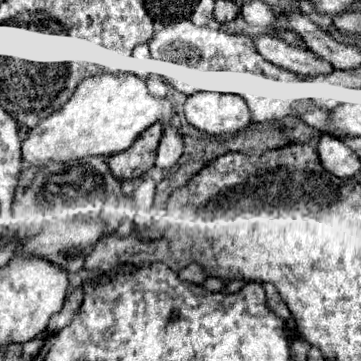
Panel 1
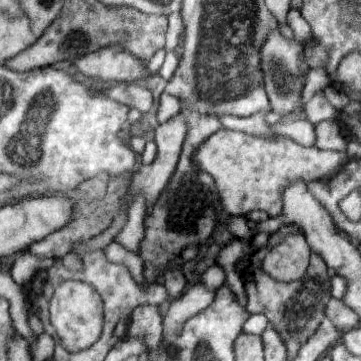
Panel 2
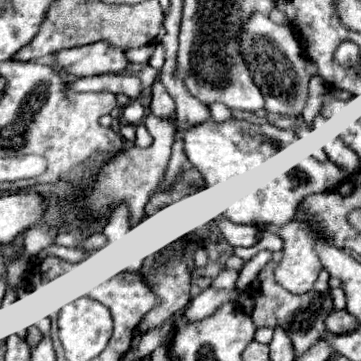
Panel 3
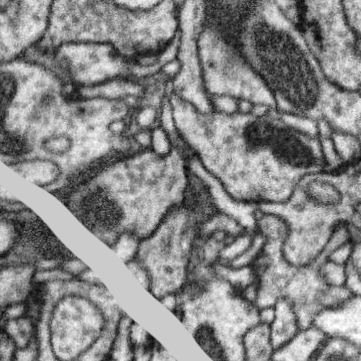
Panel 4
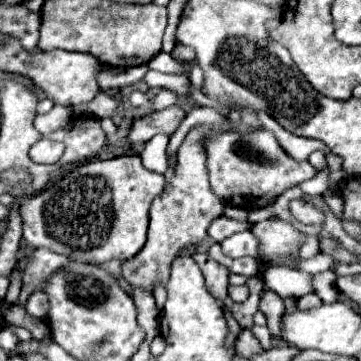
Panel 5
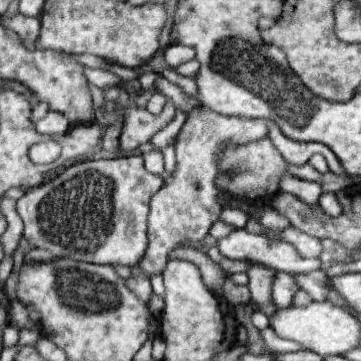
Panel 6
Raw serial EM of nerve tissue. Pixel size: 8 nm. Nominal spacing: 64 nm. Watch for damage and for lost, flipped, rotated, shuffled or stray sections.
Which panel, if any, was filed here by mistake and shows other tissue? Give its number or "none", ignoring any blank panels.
1

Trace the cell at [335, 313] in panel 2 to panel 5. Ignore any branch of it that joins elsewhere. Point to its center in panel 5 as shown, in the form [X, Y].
[308, 302]

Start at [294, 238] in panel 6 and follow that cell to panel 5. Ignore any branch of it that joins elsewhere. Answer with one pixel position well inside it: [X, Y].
[310, 249]

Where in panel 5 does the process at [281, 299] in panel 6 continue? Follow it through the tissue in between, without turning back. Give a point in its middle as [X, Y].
[288, 282]

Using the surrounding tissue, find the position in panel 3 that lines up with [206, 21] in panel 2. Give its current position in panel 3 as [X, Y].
[198, 8]

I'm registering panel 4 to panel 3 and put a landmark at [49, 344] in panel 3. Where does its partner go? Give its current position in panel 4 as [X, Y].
[39, 337]

